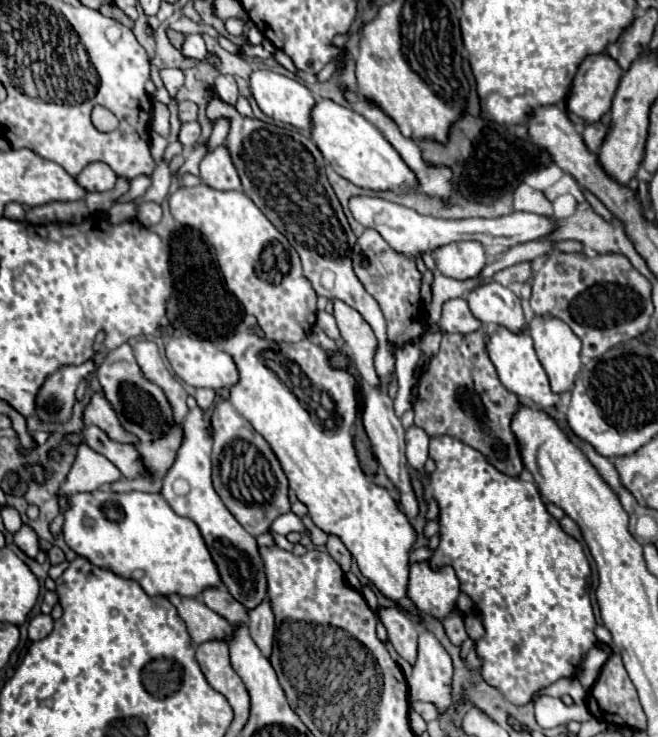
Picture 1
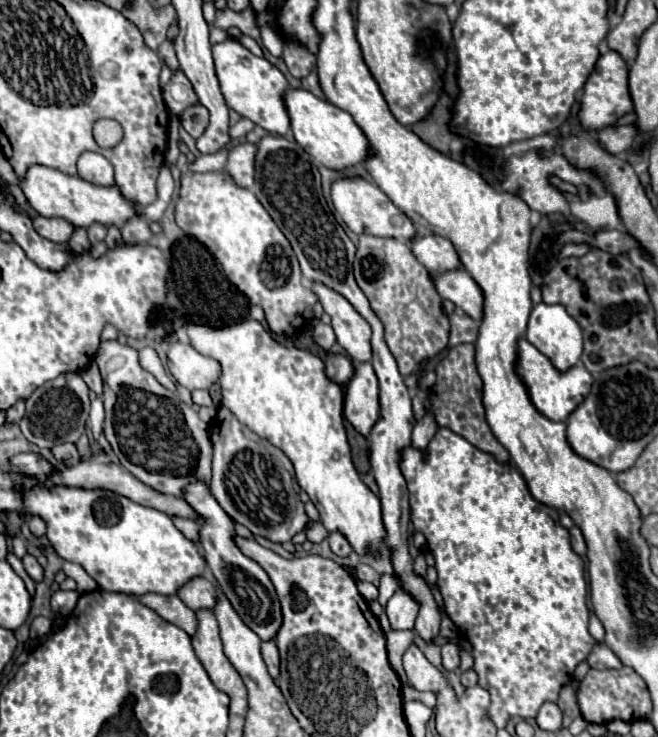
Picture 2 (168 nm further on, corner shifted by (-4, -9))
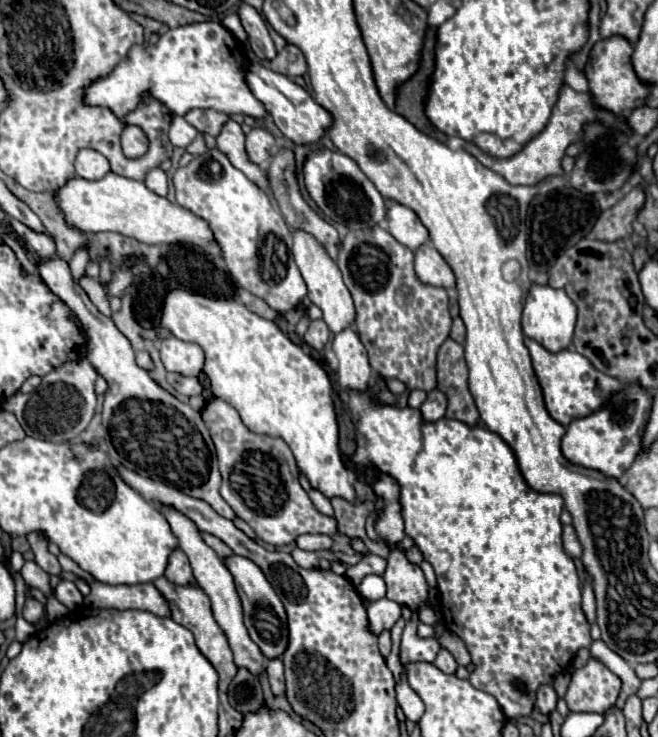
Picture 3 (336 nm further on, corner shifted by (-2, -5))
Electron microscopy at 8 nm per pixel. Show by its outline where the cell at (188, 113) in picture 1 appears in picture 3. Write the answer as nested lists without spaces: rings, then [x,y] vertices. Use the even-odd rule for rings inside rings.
[[[191,110],[185,114],[185,120],[201,134],[211,134],[211,136],[217,136],[223,122],[227,120],[229,116],[225,116],[223,112],[217,112],[217,110]]]

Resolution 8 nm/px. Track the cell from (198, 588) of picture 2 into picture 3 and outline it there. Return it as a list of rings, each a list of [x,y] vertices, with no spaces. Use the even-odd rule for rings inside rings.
[[[175,550],[169,558],[165,578],[177,586],[197,586],[197,580],[193,576],[193,570],[187,562],[187,556],[181,550]]]

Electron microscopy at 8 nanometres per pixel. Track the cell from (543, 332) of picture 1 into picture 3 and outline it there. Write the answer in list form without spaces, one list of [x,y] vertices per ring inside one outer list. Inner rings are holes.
[[[533,284],[529,294],[527,294],[527,300],[525,300],[521,322],[523,322],[523,334],[525,336],[537,340],[549,352],[561,352],[561,350],[567,350],[571,346],[575,322],[577,322],[577,308],[567,298],[565,290],[555,290],[551,286]]]

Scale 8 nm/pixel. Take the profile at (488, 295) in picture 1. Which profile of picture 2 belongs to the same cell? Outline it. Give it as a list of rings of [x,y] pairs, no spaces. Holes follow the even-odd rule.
[[[463,268],[435,274],[433,286],[443,300],[451,300],[467,316],[481,320],[481,316],[483,316],[483,292]]]

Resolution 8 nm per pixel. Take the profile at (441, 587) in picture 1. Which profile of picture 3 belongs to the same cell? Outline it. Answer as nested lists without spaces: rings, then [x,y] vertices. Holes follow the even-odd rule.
[[[381,598],[369,606],[367,618],[371,632],[375,634],[379,634],[381,630],[391,630],[395,622],[401,618],[401,606],[389,598]]]

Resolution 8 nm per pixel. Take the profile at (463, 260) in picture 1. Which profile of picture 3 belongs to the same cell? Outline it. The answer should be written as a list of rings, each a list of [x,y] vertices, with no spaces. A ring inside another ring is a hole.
[[[391,204],[387,208],[387,222],[389,232],[407,248],[417,250],[425,242],[429,242],[429,230],[419,222],[417,214],[411,208],[405,208],[401,204]]]

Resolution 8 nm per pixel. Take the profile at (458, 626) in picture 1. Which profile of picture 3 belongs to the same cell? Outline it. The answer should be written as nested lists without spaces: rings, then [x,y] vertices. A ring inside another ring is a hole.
[[[445,648],[439,650],[439,654],[437,654],[437,658],[435,658],[433,664],[435,664],[439,670],[443,670],[445,674],[455,674],[455,670],[457,670],[457,662],[455,662],[453,654],[451,654],[449,650],[445,650]]]

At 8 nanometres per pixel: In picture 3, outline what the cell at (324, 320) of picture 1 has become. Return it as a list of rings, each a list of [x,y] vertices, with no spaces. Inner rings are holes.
[[[313,320],[311,324],[309,324],[309,330],[305,332],[305,336],[303,336],[303,340],[309,344],[309,346],[313,346],[315,350],[323,350],[323,346],[327,344],[327,340],[329,340],[329,328],[327,328],[327,324],[323,322],[323,320]]]

